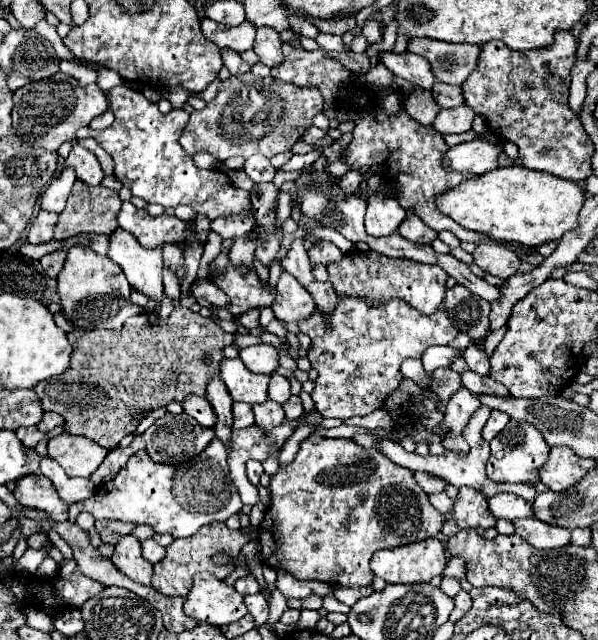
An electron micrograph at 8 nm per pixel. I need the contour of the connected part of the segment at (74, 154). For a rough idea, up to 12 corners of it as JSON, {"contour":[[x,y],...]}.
{"contour":[[79,143],[73,145],[65,167],[91,187],[103,179],[97,157]]}

